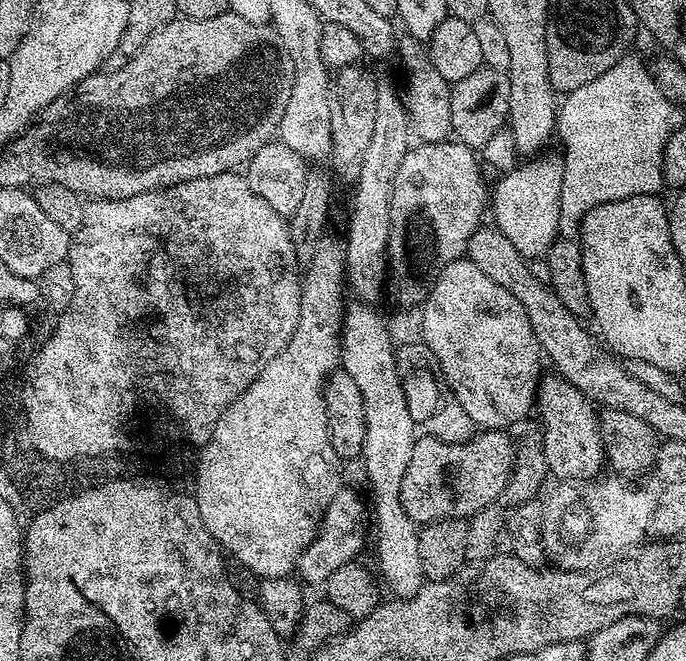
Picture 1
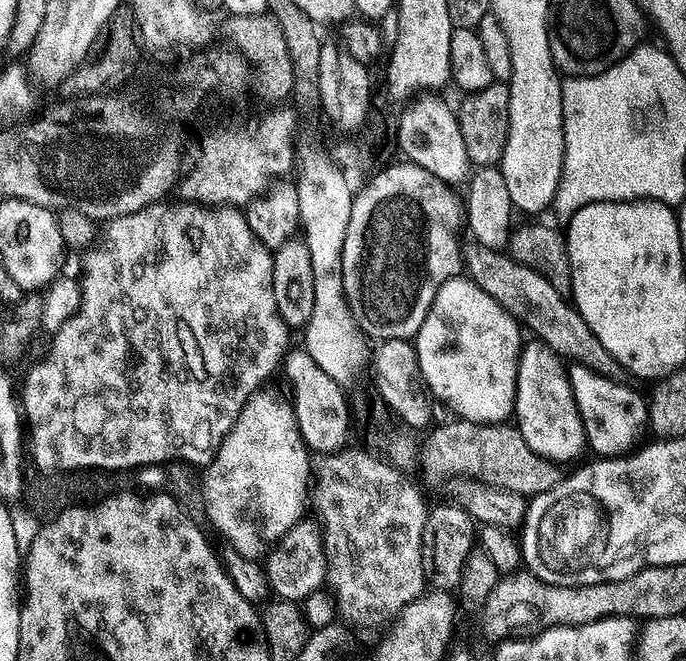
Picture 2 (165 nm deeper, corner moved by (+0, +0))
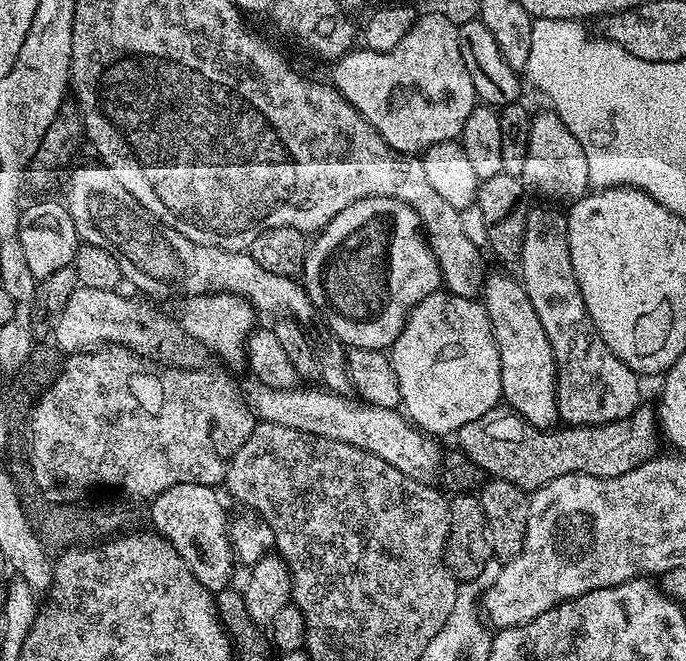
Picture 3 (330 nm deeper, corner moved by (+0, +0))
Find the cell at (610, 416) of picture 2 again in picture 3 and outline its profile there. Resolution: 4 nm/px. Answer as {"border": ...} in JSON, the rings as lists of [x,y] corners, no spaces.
{"border":[[[536,208],[523,221],[524,237],[518,267],[518,279],[524,285],[526,294],[534,306],[534,314],[538,314],[538,322],[542,322],[542,330],[546,330],[546,338],[550,342],[552,357],[556,363],[556,405],[560,411],[560,420],[568,426],[595,426],[609,424],[615,420],[625,420],[635,408],[641,407],[641,377],[630,370],[602,342],[596,333],[596,327],[586,310],[586,302],[582,302],[582,294],[578,290],[578,278],[574,278],[574,266],[570,262],[568,249],[568,222],[563,215],[547,212],[544,208]]]}

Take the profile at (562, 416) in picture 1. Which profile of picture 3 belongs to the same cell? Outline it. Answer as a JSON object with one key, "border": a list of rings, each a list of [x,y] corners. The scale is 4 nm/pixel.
{"border":[[[492,276],[483,281],[482,303],[488,314],[492,327],[492,337],[500,359],[500,395],[503,403],[520,415],[521,420],[530,422],[534,427],[547,430],[557,427],[560,411],[556,405],[556,363],[550,350],[550,342],[546,338],[546,330],[542,330],[542,322],[538,322],[538,314],[534,314],[534,306],[526,294],[524,285],[519,279],[508,276]]]}

